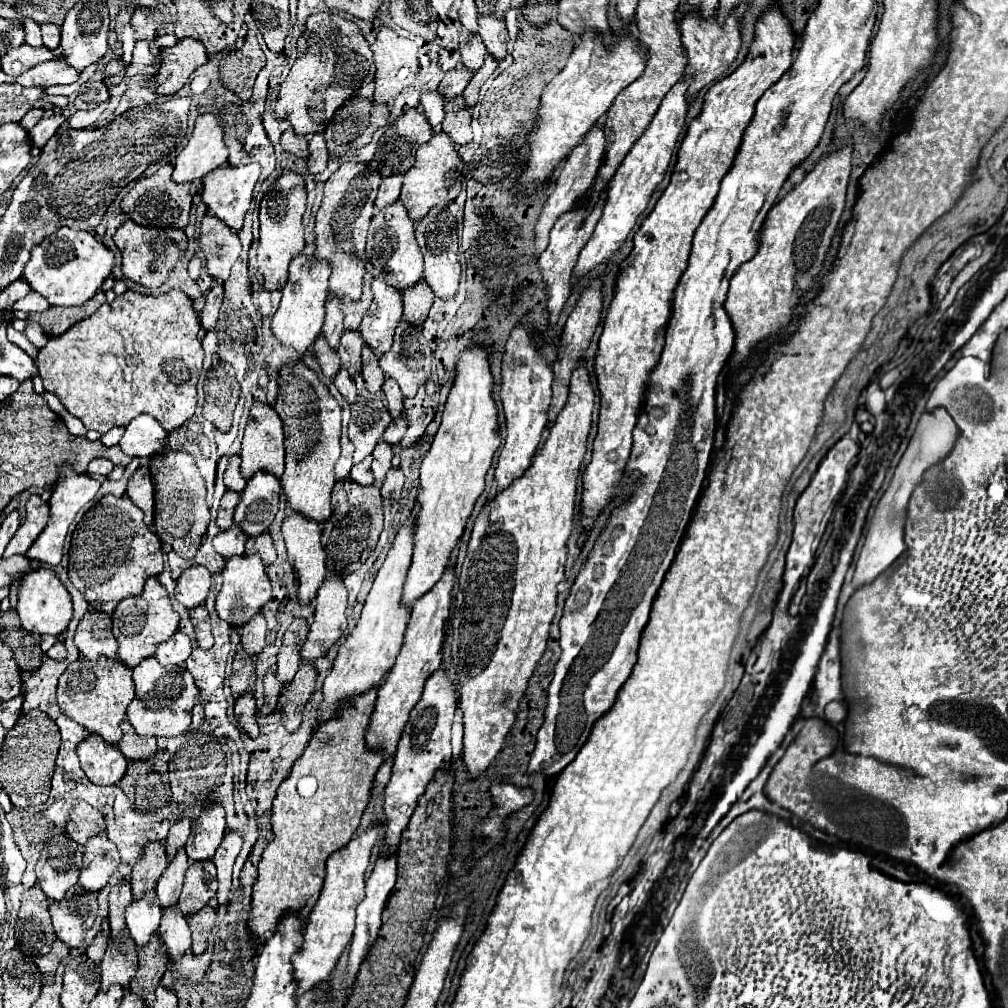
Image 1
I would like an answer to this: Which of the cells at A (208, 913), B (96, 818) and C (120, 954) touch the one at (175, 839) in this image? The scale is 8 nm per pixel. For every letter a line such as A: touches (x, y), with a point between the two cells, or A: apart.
A: apart
B: apart
C: apart

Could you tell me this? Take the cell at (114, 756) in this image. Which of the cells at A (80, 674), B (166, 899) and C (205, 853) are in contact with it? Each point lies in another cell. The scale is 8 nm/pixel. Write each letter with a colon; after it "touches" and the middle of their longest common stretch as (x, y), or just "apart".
A: touches (103, 739)
B: apart
C: apart

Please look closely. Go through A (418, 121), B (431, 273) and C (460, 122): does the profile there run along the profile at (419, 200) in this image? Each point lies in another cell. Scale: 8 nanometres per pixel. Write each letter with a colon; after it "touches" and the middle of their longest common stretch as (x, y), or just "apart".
A: touches (415, 153)
B: touches (438, 207)
C: touches (450, 138)

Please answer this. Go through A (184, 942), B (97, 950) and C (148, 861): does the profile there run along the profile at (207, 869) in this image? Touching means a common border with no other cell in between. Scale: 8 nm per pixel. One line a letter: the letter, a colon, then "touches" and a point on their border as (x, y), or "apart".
A: touches (181, 912)
B: apart
C: apart

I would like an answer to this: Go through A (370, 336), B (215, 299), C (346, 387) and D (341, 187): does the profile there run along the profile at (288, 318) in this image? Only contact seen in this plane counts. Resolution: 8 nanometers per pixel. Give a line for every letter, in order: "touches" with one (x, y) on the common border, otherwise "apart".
A: apart
B: apart
C: apart
D: touches (330, 271)

